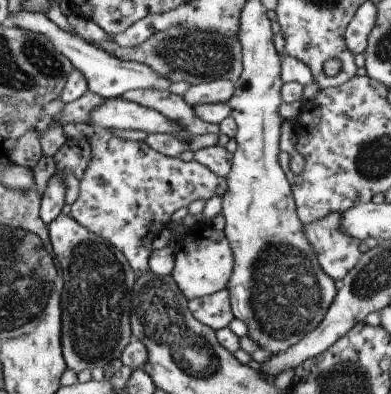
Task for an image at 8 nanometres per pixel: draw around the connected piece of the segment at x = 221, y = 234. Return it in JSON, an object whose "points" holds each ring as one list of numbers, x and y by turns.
{"points":[[200,223,187,228,175,247,172,276,188,300,205,298,226,288,233,265,233,251,225,232]]}

